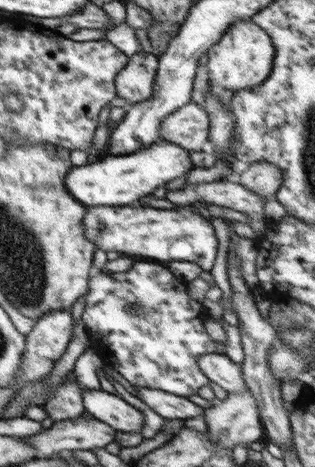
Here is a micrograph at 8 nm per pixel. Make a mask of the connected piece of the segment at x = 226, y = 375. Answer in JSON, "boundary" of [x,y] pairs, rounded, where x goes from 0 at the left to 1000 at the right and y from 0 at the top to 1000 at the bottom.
{"boundary":[[[714,758],[638,760],[638,764],[625,764],[625,779],[676,820],[689,820],[724,844],[771,842],[778,833],[790,831],[771,814],[768,786],[746,779]]]}

